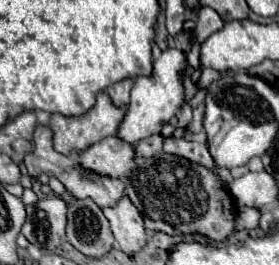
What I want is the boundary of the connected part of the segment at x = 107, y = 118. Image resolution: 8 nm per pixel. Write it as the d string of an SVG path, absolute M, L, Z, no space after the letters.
M105 93L97 95L97 103L91 111L79 117L51 115L49 129L53 131L55 151L77 157L89 145L111 137L123 119L123 109L115 107Z

